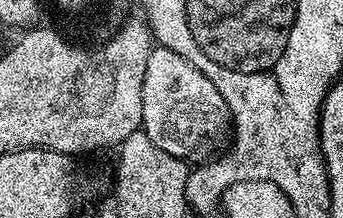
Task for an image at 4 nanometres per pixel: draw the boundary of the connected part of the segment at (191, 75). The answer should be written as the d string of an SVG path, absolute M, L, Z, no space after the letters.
M155 46L147 58L147 74L143 74L143 118L141 128L160 144L213 144L218 150L226 147L231 136L229 107L207 78L187 58Z

